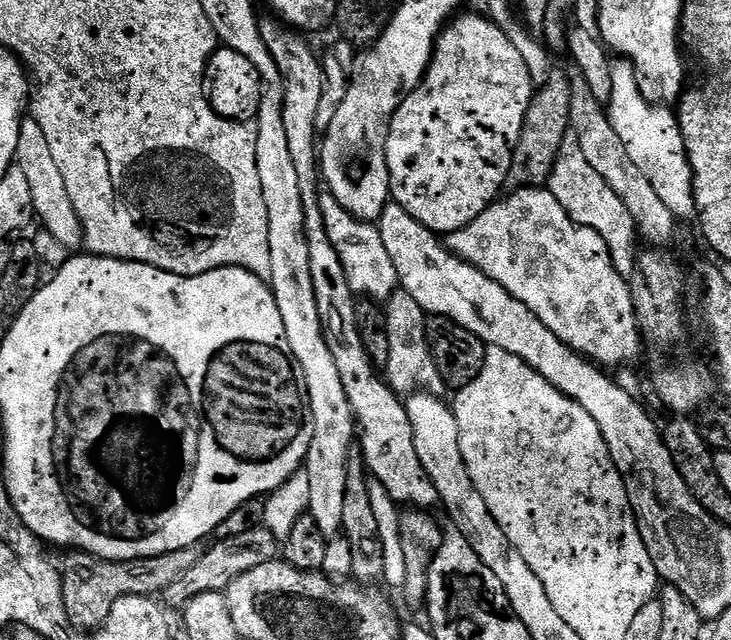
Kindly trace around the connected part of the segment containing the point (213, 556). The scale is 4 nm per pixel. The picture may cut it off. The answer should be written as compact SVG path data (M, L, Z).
M265 526L250 530L246 534L238 534L238 538L216 540L213 545L212 549L209 547L205 551L198 562L194 562L191 570L186 570L186 574L178 578L178 582L174 582L174 586L170 586L162 593L163 599L168 599L169 609L183 609L185 604L198 598L200 594L224 592L235 580L242 578L242 574L254 570L254 566L262 566L266 562L277 559L278 556L276 536Z

